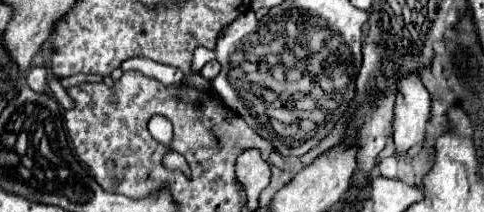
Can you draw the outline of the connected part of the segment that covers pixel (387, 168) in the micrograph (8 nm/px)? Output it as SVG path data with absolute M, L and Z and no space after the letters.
M389 156L389 158L383 158L377 166L379 174L383 178L397 178L397 158L395 156Z

